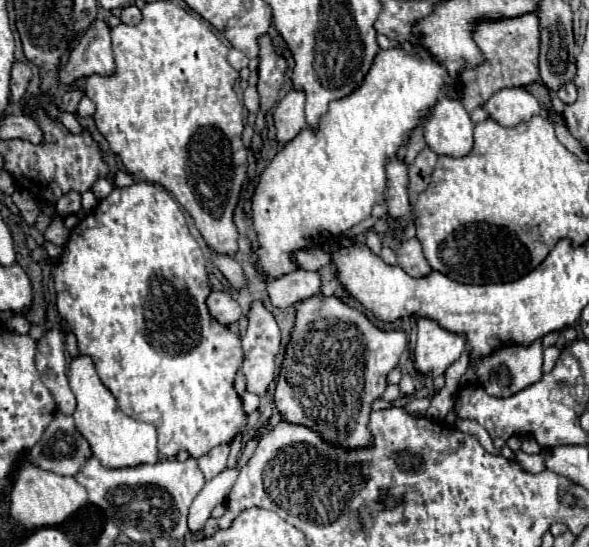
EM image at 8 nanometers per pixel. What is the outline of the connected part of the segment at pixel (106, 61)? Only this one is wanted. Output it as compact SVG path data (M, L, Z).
M94 21L86 33L82 35L78 47L70 53L68 63L60 69L60 81L62 83L74 83L80 77L90 77L90 75L112 75L114 73L114 57L112 57L112 47L110 47L110 29L104 21Z

